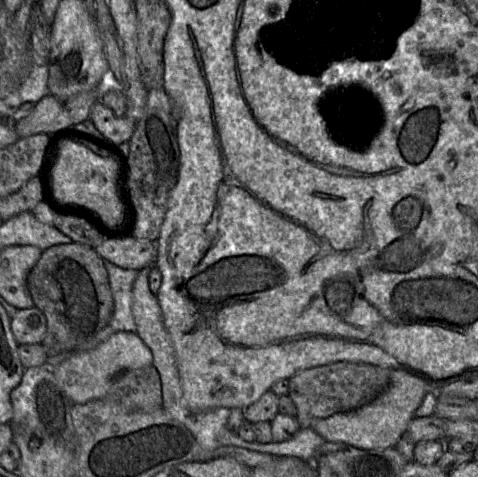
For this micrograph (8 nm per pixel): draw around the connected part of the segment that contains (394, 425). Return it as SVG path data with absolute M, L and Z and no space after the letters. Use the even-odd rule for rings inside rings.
M392 370L388 387L374 401L356 410L315 420L310 428L327 442L339 442L364 450L395 447L414 419L427 391L428 384L422 376L405 370Z

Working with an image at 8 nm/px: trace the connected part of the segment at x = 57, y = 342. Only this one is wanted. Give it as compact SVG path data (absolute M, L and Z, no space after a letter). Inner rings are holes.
M71 242L42 251L27 279L34 306L46 317L46 333L41 342L47 356L75 352L104 329L114 313L114 299L104 260L88 245Z

